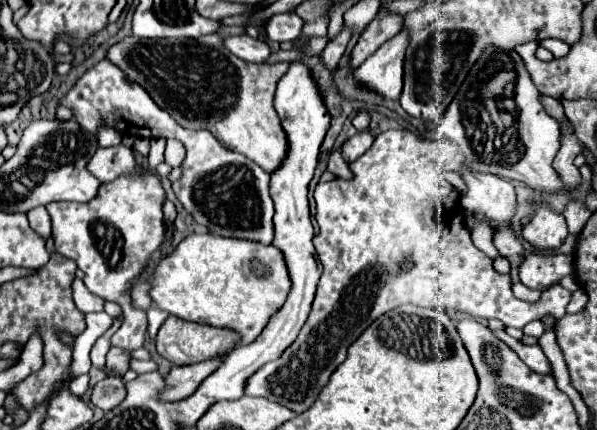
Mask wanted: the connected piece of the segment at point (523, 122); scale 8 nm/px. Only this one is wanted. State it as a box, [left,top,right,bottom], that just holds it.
[485,52,563,192]

